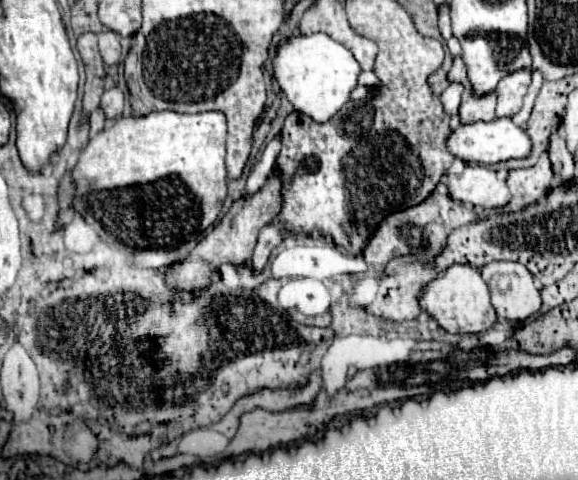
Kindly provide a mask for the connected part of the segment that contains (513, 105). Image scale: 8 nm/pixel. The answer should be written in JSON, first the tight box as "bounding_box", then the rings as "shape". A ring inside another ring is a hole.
{"bounding_box":[496,69,530,117],"shape":[[[518,69],[510,75],[506,75],[498,87],[498,107],[496,107],[496,115],[498,117],[512,117],[514,113],[520,111],[522,107],[522,99],[528,91],[530,85],[530,71],[528,69]]]}

